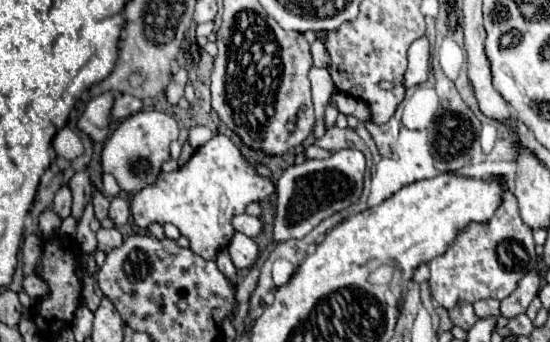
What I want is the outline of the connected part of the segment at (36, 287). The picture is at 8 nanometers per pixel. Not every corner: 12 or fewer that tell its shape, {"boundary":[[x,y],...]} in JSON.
{"boundary":[[36,274],[24,278],[24,290],[32,300],[44,298],[48,286]]}

